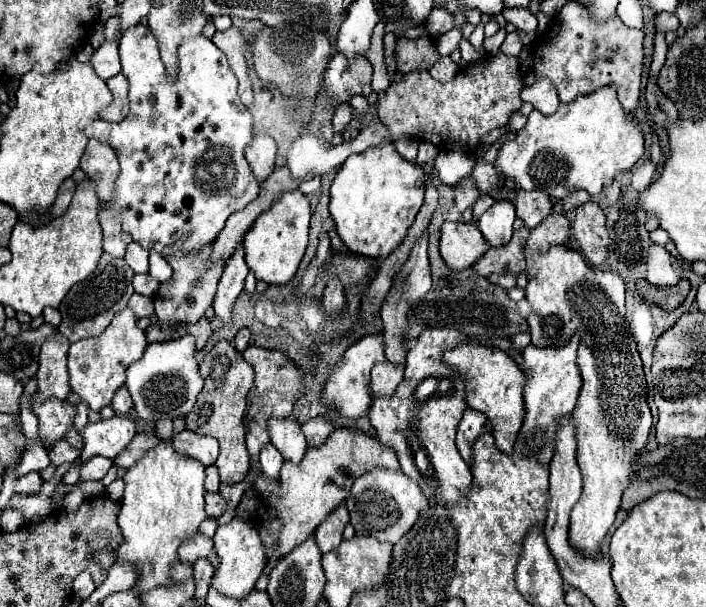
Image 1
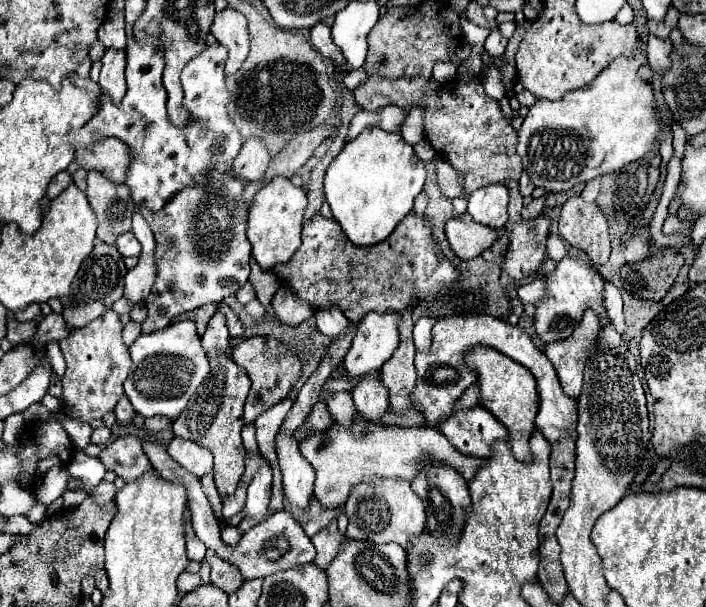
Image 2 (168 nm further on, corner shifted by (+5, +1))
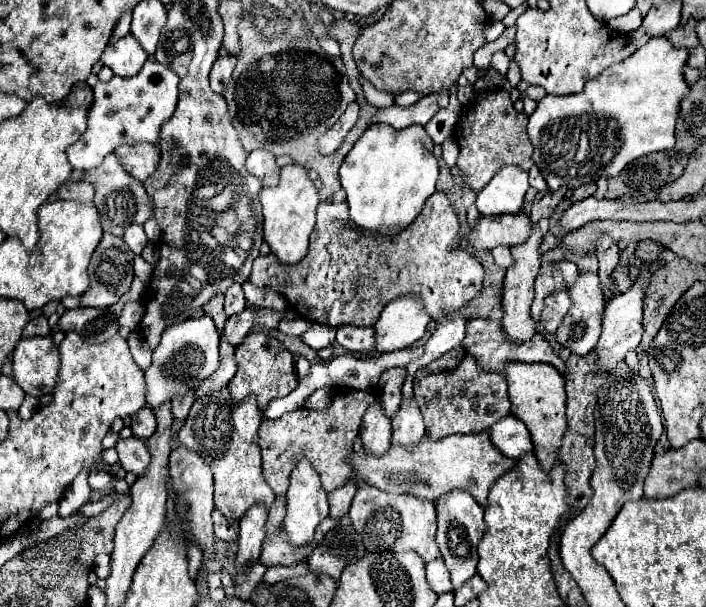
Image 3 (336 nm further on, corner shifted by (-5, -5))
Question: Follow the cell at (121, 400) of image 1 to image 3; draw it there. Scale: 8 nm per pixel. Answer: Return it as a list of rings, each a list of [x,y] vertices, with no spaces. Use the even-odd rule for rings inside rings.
[[[146,406],[140,408],[136,414],[130,416],[130,428],[136,438],[150,438],[156,432],[156,418],[154,412],[148,410]]]

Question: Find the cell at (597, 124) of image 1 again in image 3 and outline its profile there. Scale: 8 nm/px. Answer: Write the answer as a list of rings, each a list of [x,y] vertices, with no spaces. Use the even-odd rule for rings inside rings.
[[[652,38],[630,58],[588,82],[580,94],[548,94],[540,100],[528,118],[528,136],[534,146],[532,160],[548,182],[548,190],[562,186],[574,190],[600,176],[618,176],[636,158],[672,150],[680,100],[688,94],[682,76],[686,60],[686,48],[674,48],[666,38]]]

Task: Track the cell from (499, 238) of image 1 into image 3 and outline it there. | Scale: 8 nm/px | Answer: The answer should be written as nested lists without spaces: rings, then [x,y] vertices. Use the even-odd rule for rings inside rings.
[[[504,166],[482,192],[478,192],[476,206],[482,216],[518,214],[528,190],[528,172],[516,166]]]

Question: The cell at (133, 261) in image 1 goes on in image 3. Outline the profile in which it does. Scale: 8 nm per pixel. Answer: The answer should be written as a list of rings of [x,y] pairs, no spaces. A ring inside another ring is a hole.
[[[128,226],[128,230],[124,232],[124,242],[128,244],[128,248],[134,254],[140,254],[144,250],[144,246],[148,244],[148,238],[146,238],[142,226]]]

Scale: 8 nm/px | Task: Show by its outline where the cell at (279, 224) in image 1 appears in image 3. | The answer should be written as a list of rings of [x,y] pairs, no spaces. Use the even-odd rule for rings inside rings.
[[[298,164],[284,166],[280,184],[276,188],[262,188],[260,204],[264,212],[264,240],[268,242],[272,254],[282,264],[298,264],[300,258],[308,254],[308,238],[316,224],[316,208],[320,204],[318,190],[308,178],[308,172]]]

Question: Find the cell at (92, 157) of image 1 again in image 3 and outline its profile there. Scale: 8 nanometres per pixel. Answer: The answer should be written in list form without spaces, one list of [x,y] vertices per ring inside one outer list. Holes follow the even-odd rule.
[[[124,144],[118,146],[114,150],[118,162],[124,166],[124,170],[132,176],[138,178],[140,182],[144,182],[156,168],[158,168],[158,160],[160,160],[160,152],[156,150],[156,146],[152,144]]]

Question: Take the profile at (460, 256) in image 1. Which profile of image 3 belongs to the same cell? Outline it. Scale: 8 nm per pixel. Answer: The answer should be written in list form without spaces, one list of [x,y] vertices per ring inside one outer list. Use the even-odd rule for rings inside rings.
[[[504,214],[496,218],[480,218],[468,234],[468,242],[474,250],[494,250],[498,246],[518,246],[528,238],[530,218],[528,214]]]

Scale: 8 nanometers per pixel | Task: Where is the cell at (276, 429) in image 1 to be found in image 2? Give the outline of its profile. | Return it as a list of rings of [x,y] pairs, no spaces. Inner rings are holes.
[[[290,436],[276,438],[276,452],[282,470],[282,490],[286,500],[302,510],[308,510],[314,492],[314,468],[300,454],[298,442]]]

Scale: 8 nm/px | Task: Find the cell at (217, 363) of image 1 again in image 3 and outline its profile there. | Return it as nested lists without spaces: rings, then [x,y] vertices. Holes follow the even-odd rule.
[[[228,386],[216,392],[196,398],[184,426],[178,432],[182,446],[198,452],[214,470],[214,504],[226,518],[242,518],[244,512],[256,502],[272,504],[274,492],[264,482],[262,460],[258,448],[258,426],[262,422],[262,412],[256,406],[256,396],[250,394],[236,402]]]

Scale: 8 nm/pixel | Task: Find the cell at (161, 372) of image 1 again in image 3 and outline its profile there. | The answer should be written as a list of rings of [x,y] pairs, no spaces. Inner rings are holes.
[[[188,318],[182,324],[168,326],[164,330],[160,344],[152,352],[152,364],[144,372],[146,378],[146,406],[150,410],[160,408],[164,402],[172,402],[176,396],[186,396],[190,390],[198,390],[200,384],[210,378],[220,366],[218,354],[220,332],[214,328],[212,318]]]

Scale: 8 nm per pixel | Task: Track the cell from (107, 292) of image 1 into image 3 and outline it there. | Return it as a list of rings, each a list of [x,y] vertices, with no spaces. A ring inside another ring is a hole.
[[[104,234],[100,246],[94,250],[90,266],[88,266],[88,276],[90,276],[90,288],[80,296],[80,306],[82,308],[110,308],[114,306],[120,296],[124,296],[130,290],[134,270],[132,270],[132,250],[122,242],[122,238],[116,238],[112,234]]]

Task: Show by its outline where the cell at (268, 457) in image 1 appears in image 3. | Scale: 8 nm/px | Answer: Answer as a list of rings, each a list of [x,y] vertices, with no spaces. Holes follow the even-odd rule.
[[[262,502],[252,506],[240,518],[240,548],[236,556],[238,566],[254,564],[258,560],[262,542],[266,538],[266,520],[268,520],[268,508]]]

